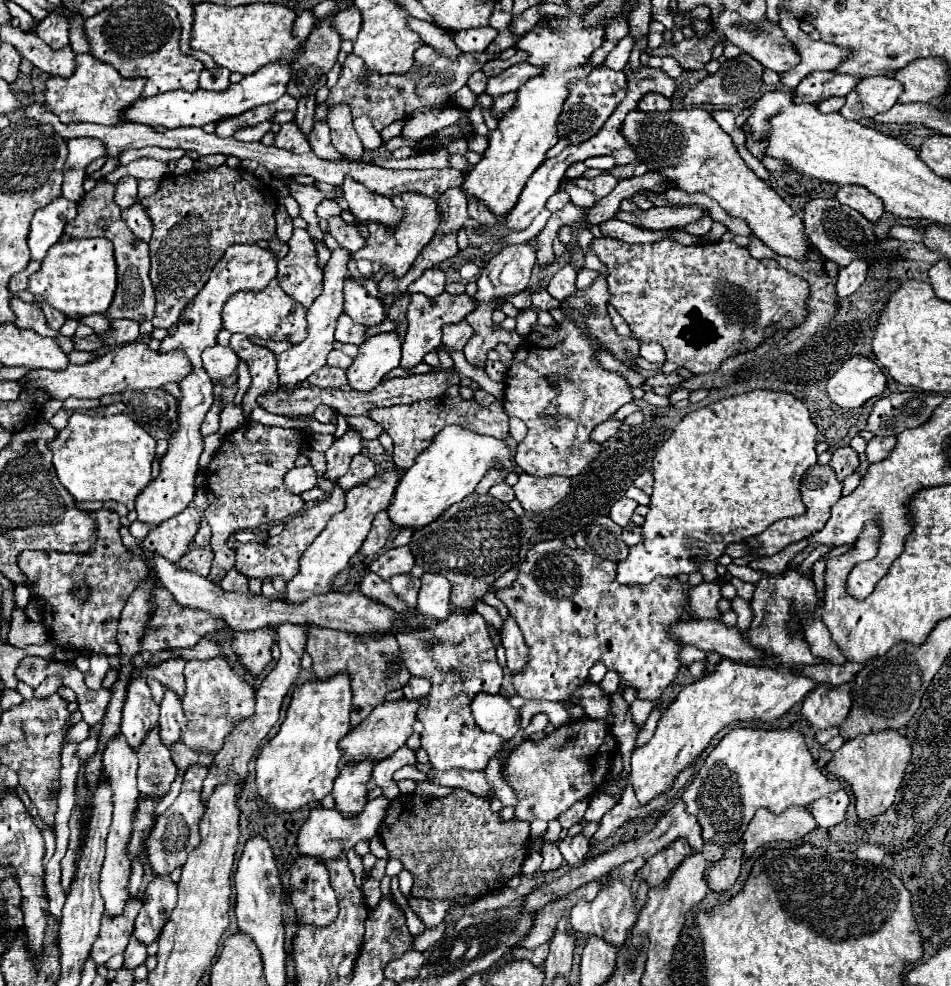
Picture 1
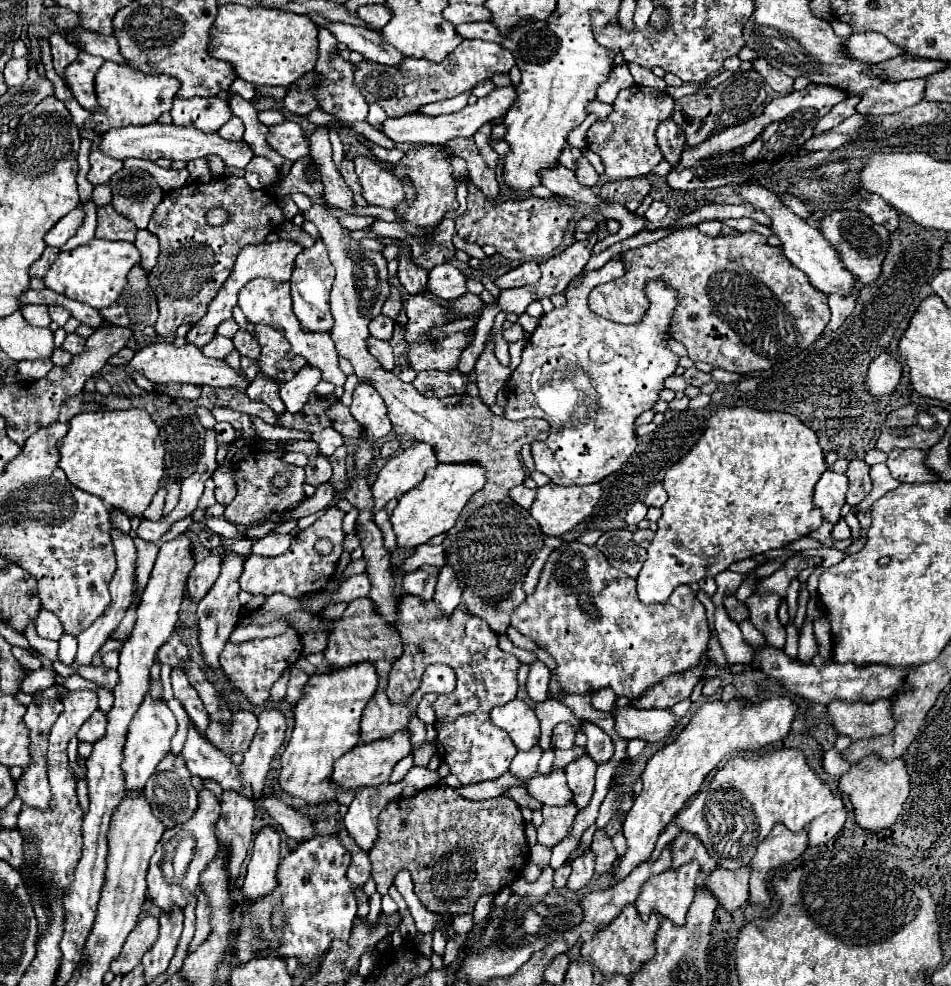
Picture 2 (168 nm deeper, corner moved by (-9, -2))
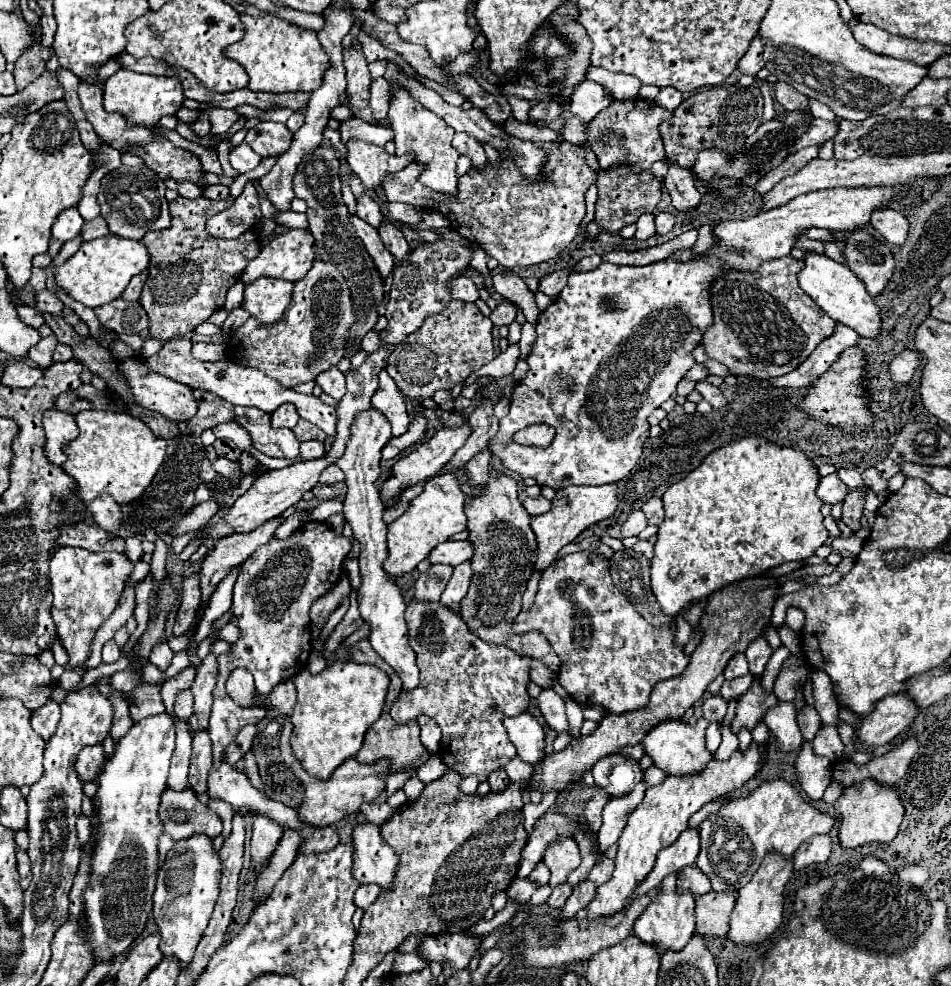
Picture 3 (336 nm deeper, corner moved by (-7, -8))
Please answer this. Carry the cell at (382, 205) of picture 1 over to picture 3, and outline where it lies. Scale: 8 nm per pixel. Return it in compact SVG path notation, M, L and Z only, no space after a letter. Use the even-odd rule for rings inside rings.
M350 142L346 162L352 172L356 172L366 190L376 192L382 188L382 180L394 172L404 170L414 162L414 156L396 156L388 154L384 148L378 148L368 142Z

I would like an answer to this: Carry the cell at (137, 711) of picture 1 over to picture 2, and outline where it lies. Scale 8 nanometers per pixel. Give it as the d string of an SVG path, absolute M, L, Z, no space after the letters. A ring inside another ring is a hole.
M146 696L138 708L138 714L132 718L128 726L124 760L120 764L124 770L124 782L126 782L128 794L138 796L146 788L148 778L156 772L156 766L160 764L160 760L170 752L170 740L174 734L176 734L176 718L172 710L166 706L164 700L154 700L152 696Z

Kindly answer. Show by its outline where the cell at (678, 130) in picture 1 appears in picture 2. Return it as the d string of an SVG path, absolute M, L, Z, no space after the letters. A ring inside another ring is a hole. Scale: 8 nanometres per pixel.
M742 186L740 188L742 198L746 200L746 204L752 204L754 208L766 212L772 218L772 230L776 232L776 236L782 240L782 250L786 254L786 258L800 268L802 272L806 272L808 282L824 292L824 294L840 294L840 296L848 296L852 292L852 288L856 286L856 276L844 266L840 254L832 248L832 244L820 234L818 228L810 226L808 222L804 222L802 218L798 218L790 208L786 208L776 194L772 194L770 190L762 188L762 186Z

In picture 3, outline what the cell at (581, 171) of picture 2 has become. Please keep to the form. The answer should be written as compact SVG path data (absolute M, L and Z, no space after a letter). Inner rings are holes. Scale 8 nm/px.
M540 142L538 146L548 150L548 160L546 160L546 174L550 176L550 184L548 186L530 186L526 184L526 180L522 180L522 176L518 176L518 170L514 168L514 164L510 164L510 160L506 160L506 156L502 156L502 166L486 166L486 172L474 172L474 168L464 174L460 178L460 188L458 188L458 196L450 198L450 196L442 196L438 198L436 192L430 192L430 188L422 188L422 184L418 184L418 172L422 172L422 168L418 168L418 164L410 164L408 168L404 168L402 172L390 176L390 180L386 180L386 188L384 194L388 198L388 202L406 202L424 210L440 210L448 220L450 226L464 236L466 240L476 240L484 252L492 258L496 258L504 268L508 270L516 270L516 268L526 268L538 262L546 262L556 258L578 234L580 222L586 216L586 206L584 206L584 192L594 184L596 174L586 166L584 162L584 152L580 146L574 146L570 142Z

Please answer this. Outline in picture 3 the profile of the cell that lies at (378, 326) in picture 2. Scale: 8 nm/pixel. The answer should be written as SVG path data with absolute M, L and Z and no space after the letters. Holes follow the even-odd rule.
M370 330L366 334L366 340L362 340L362 350L366 352L376 352L380 348L380 334L376 330Z

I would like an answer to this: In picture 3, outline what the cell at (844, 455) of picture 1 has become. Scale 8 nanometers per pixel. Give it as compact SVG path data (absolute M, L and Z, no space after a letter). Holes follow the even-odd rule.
M856 488L856 490L850 490L848 496L844 498L844 504L842 504L842 520L852 530L858 530L860 528L860 522L858 520L862 518L862 512L864 512L866 494L868 494L868 488Z

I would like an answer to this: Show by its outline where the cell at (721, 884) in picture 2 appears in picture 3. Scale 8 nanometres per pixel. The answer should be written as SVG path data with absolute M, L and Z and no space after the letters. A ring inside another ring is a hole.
M706 892L696 898L696 932L700 936L726 936L730 930L730 912L734 908L734 892Z

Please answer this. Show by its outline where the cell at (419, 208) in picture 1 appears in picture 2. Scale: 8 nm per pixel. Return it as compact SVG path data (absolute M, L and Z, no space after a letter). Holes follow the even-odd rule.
M422 146L416 150L410 150L404 154L404 158L396 164L394 174L398 178L410 178L410 182L416 186L416 198L412 202L402 202L398 206L398 214L404 218L400 224L406 228L406 232L418 236L418 238L428 238L430 234L420 230L422 226L438 226L444 220L444 214L448 210L456 210L456 190L454 190L454 176L452 176L452 166L450 166L450 154L446 150L440 150L444 146Z

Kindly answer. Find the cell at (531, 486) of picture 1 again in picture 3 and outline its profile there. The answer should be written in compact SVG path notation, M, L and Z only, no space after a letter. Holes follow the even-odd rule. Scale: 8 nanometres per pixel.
M606 484L606 486L568 486L556 492L552 498L552 508L540 516L532 518L532 530L538 540L538 560L536 560L536 570L544 570L556 560L556 554L562 546L570 544L582 530L588 526L606 520L614 514L618 506L616 500L616 484Z

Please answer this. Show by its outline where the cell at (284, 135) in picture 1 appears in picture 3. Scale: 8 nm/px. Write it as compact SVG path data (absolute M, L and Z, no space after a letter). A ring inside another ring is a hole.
M260 122L248 130L244 142L262 158L280 156L282 152L286 152L290 148L292 132L286 128L286 124Z

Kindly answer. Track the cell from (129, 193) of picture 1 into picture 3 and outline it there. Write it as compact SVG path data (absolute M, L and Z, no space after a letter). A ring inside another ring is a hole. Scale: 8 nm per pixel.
M120 166L118 172L110 172L110 176L104 176L98 202L102 206L102 216L110 232L122 238L142 240L146 232L166 228L170 224L170 212L168 212L168 202L164 198L164 192L166 186L158 178L158 174L142 166L140 168Z

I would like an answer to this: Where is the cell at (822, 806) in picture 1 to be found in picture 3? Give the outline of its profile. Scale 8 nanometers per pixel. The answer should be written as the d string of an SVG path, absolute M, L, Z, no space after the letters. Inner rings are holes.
M816 834L810 840L802 842L794 852L794 870L802 870L814 862L826 862L830 856L832 838L830 834Z

